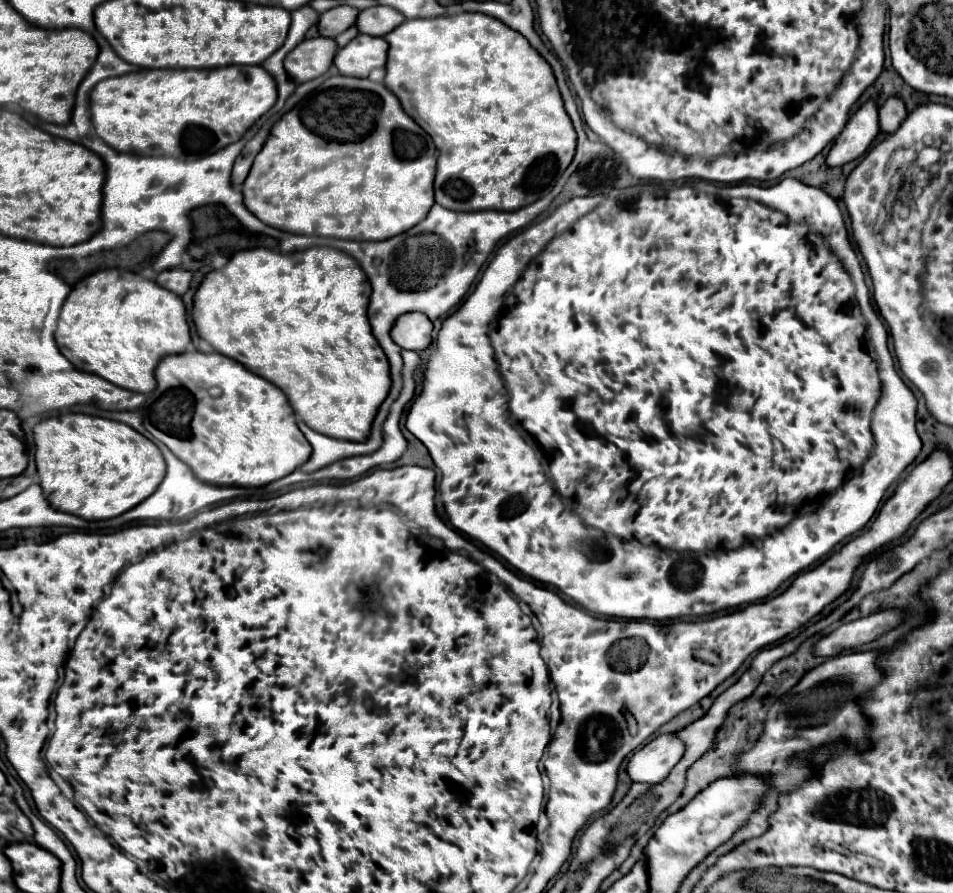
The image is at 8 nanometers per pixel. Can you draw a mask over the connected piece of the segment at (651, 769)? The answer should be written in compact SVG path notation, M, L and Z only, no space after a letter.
M660 734L644 748L636 750L628 762L628 776L632 782L658 784L684 756L684 742L678 734Z

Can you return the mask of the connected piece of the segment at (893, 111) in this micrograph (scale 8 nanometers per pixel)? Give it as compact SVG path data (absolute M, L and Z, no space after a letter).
M888 98L880 108L878 108L878 124L880 132L892 134L898 130L902 120L906 118L906 108L900 98Z

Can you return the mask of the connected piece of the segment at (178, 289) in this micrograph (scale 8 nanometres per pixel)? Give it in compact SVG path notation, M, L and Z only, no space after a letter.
M170 268L170 270L164 270L156 276L158 286L164 286L166 290L170 290L178 296L182 296L188 290L190 280L192 280L192 272L188 272L184 268Z

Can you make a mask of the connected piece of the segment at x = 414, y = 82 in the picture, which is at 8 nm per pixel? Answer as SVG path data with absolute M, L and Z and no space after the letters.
M460 12L456 16L438 16L438 18L430 18L430 20L406 20L396 30L386 34L384 38L390 46L384 84L388 86L388 90L392 90L398 96L404 112L410 118L414 118L414 122L420 124L420 128L424 132L428 132L432 136L432 140L438 148L438 168L436 168L434 190L436 190L436 202L440 206L458 210L458 212L488 210L488 208L490 210L518 210L518 208L524 208L524 206L536 202L546 192L550 192L556 178L572 162L574 148L576 148L576 132L564 110L564 104L562 104L562 98L560 98L560 92L556 86L556 78L554 78L548 62L528 44L528 40L520 32L504 26L504 22L500 22L492 16L486 16L480 12Z

